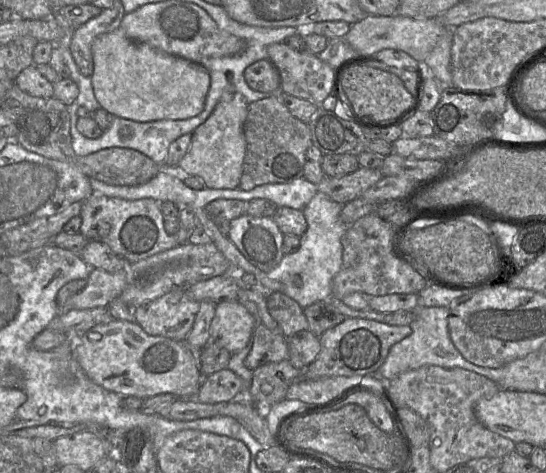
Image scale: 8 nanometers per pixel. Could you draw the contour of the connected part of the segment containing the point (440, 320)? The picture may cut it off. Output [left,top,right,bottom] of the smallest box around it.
[377,306,502,383]

